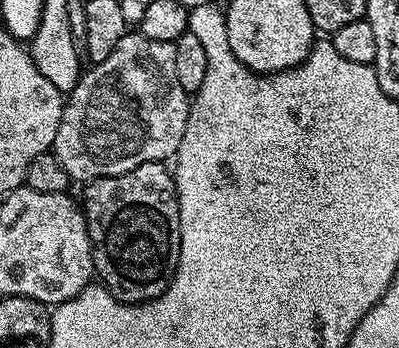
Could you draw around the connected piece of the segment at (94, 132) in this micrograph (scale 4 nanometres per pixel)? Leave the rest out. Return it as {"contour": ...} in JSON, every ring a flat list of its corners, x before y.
{"contour":[[137,30,130,31,121,39,119,46,103,58,103,62,82,71,80,80,64,101,51,151,73,182,127,174,127,170,135,170,135,166,143,166,143,162,168,161,168,156,170,159,177,155,177,147,187,126,190,103,190,93,179,86,179,77,175,74,173,45,155,42]]}

